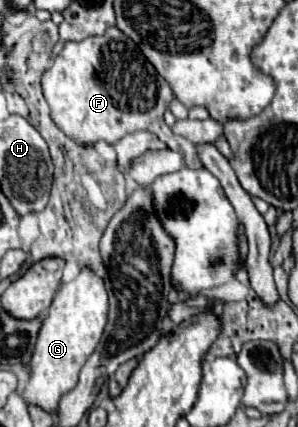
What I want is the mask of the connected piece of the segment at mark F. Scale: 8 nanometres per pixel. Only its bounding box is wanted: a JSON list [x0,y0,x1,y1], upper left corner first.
[43,26,201,166]

